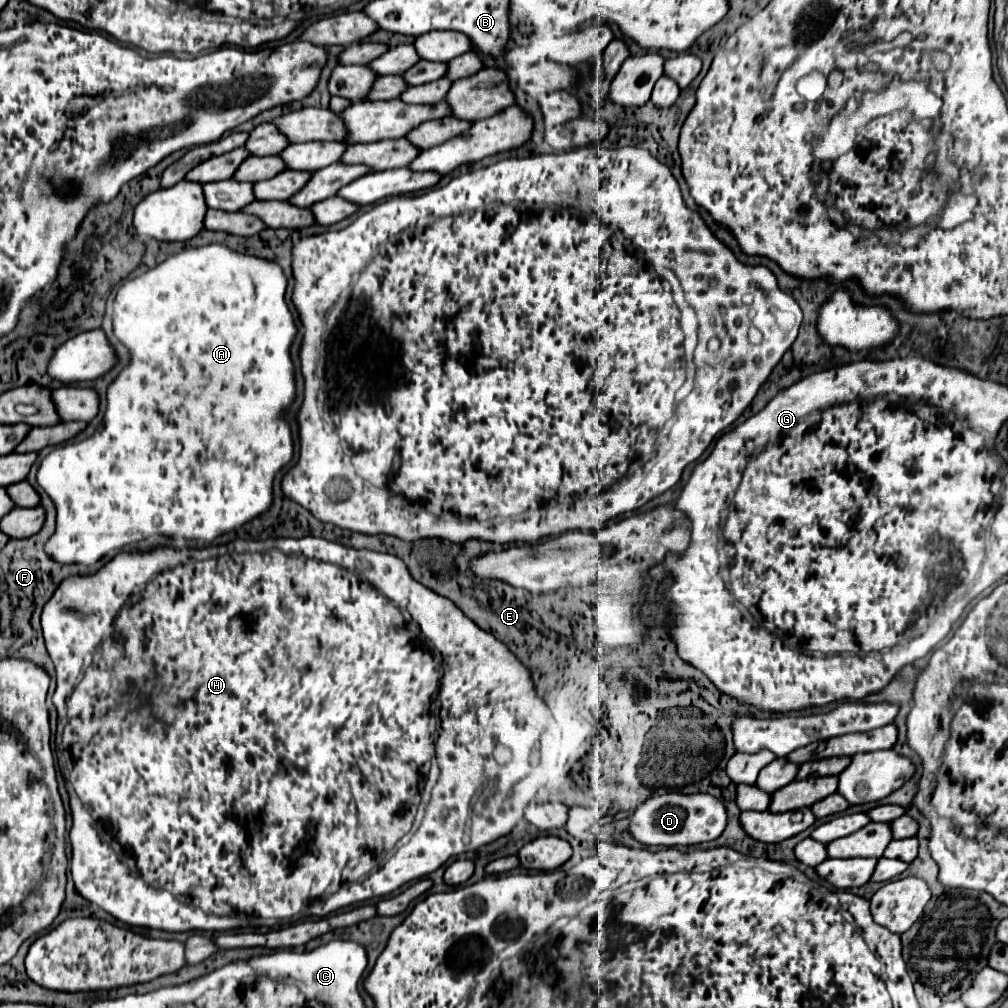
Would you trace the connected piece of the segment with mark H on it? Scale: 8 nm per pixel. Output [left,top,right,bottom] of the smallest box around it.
[42,537,556,933]

